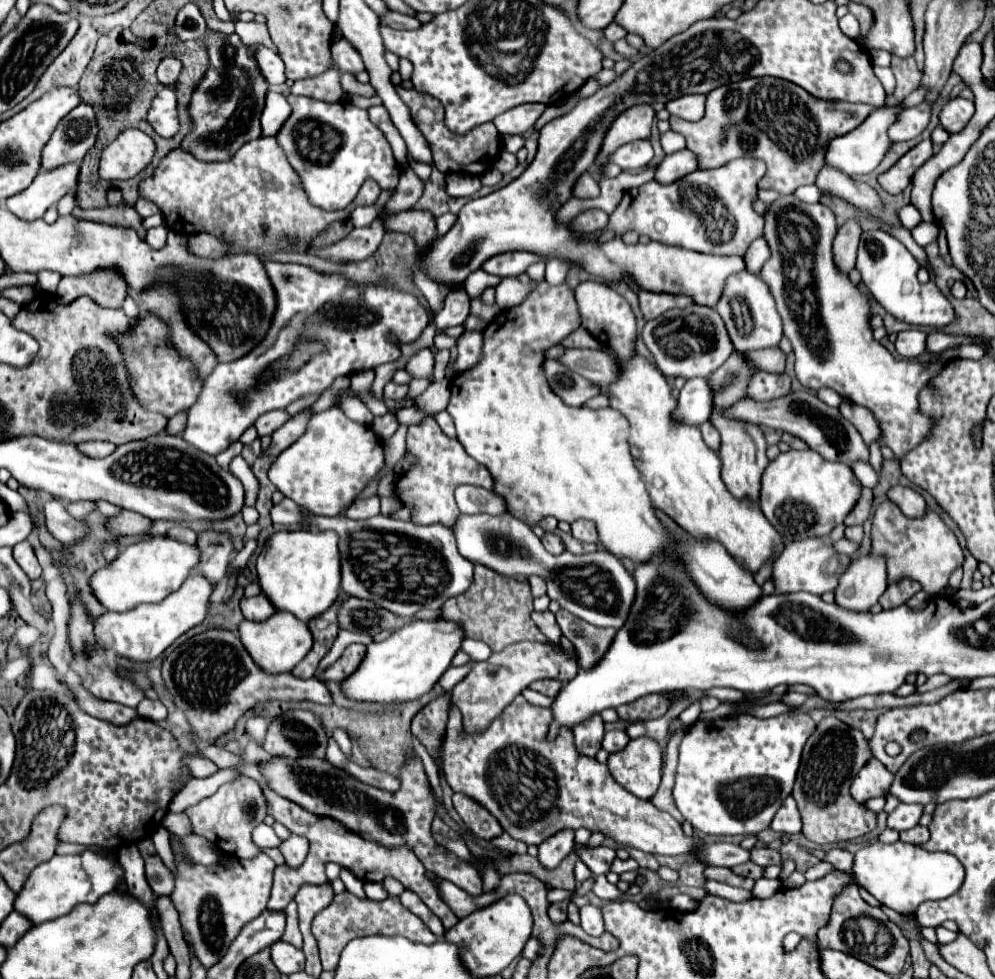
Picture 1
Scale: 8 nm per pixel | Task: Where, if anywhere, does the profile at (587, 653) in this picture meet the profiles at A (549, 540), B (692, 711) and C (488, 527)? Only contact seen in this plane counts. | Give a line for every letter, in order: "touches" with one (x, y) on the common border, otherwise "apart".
A: apart
B: apart
C: touches (588, 621)

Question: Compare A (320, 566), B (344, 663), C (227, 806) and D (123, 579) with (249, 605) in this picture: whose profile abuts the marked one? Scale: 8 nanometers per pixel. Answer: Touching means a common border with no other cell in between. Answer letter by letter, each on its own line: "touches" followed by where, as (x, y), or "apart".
A: touches (269, 600)
B: apart
C: apart
D: apart

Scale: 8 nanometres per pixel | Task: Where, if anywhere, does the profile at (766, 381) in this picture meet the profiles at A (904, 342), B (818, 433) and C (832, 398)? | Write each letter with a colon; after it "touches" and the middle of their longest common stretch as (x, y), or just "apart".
A: apart
B: touches (769, 400)
C: apart

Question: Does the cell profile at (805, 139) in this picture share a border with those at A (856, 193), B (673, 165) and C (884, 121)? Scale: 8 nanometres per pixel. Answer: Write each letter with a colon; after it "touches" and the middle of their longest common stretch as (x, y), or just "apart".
A: touches (818, 173)
B: touches (695, 155)
C: touches (842, 135)

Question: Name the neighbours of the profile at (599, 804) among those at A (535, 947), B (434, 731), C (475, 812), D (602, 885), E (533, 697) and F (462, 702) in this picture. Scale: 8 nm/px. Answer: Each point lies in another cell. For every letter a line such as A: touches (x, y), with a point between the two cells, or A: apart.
A: apart
B: touches (447, 719)
C: touches (483, 807)
D: apart
E: touches (532, 703)
F: touches (491, 722)

